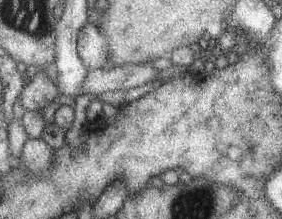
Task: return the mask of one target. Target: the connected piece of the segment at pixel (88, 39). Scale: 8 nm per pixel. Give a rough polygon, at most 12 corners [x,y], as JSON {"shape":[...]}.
{"shape":[[90,21],[77,50],[89,70],[112,68],[103,33]]}

